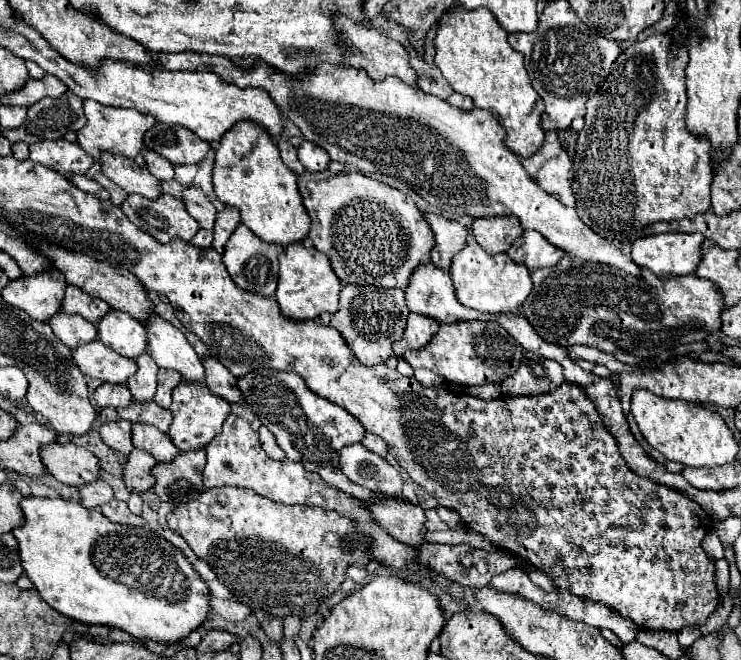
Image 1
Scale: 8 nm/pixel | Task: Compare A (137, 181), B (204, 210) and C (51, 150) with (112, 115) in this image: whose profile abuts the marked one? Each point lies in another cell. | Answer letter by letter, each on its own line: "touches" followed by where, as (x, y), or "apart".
A: touches (113, 153)
B: apart
C: touches (86, 151)

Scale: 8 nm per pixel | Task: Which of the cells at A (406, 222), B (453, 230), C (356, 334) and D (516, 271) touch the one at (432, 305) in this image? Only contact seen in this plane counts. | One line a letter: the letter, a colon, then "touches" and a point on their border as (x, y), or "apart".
A: touches (413, 271)
B: touches (437, 265)
C: touches (406, 302)
D: touches (461, 302)

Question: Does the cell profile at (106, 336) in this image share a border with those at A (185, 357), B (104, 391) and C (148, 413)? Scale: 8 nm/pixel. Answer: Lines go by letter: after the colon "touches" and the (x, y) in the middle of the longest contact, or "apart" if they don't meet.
A: touches (146, 335)
B: apart
C: apart

